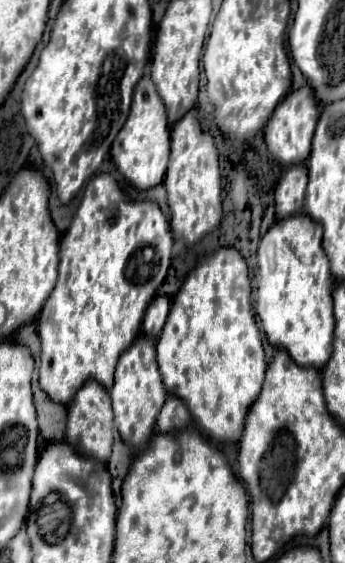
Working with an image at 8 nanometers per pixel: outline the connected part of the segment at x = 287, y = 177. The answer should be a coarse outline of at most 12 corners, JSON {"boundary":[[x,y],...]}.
{"boundary":[[286,167],[276,197],[276,217],[304,207],[306,167]]}

